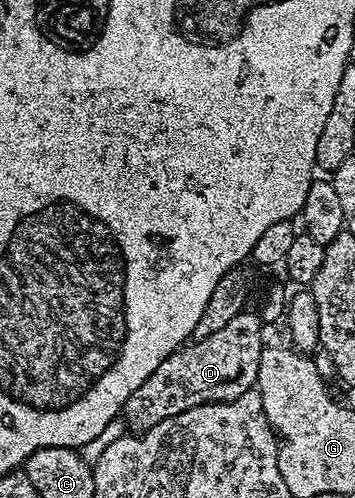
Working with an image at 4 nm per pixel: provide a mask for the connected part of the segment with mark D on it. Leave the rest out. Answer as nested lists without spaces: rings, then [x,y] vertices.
[[[244,310],[236,314],[227,326],[220,327],[215,334],[202,340],[194,339],[159,362],[155,374],[127,398],[123,409],[123,419],[128,431],[140,434],[151,426],[159,426],[183,410],[191,410],[204,404],[218,404],[224,400],[239,398],[239,394],[254,391],[260,370],[260,356],[263,323],[256,311]]]

